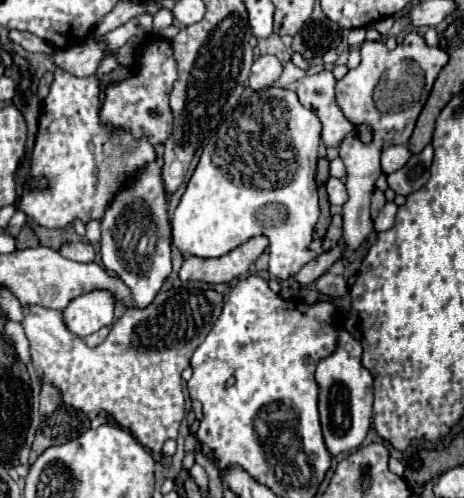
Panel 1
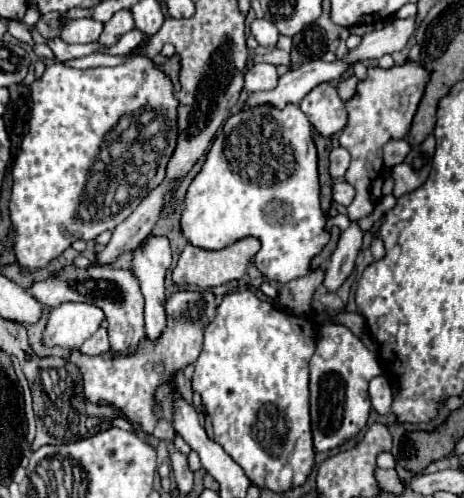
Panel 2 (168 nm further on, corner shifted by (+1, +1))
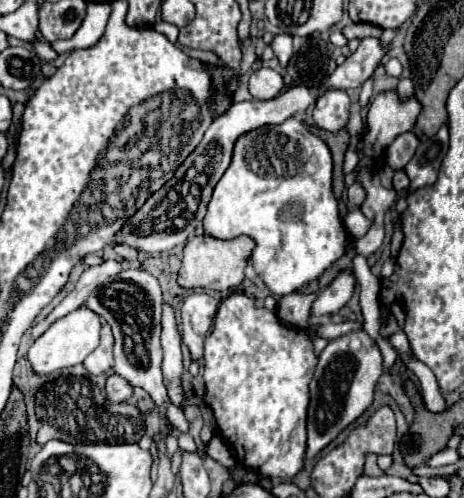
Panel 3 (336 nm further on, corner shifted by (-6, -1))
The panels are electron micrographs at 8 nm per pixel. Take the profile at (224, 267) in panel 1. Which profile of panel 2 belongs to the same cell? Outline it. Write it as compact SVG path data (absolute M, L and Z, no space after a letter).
M244 237L224 249L212 251L212 249L200 249L196 245L186 245L184 251L180 253L178 265L174 269L174 283L176 285L198 285L204 289L210 287L218 287L222 283L228 283L232 279L240 279L246 273L246 265L250 263L250 259L258 253L260 249L260 241L256 237Z

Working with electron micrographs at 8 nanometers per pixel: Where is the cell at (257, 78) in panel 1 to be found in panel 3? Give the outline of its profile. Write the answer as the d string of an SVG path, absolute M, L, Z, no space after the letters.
M269 67L257 69L249 79L249 91L255 99L271 99L279 95L281 89L283 89L283 77Z

